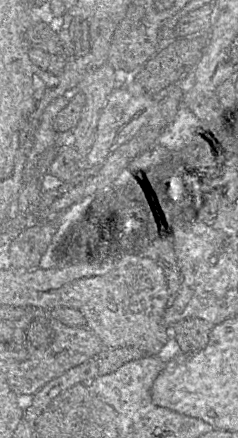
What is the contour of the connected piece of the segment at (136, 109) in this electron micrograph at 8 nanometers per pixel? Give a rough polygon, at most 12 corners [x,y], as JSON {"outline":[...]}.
{"outline":[[135,81],[115,88],[86,161],[102,163],[157,113]]}

